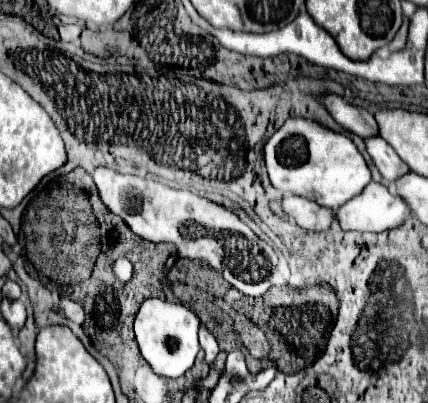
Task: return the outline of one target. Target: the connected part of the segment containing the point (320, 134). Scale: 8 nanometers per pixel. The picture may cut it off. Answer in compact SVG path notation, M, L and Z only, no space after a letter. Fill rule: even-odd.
M288 118L264 146L264 162L272 186L282 194L296 194L338 210L370 182L366 160L350 138L312 118Z

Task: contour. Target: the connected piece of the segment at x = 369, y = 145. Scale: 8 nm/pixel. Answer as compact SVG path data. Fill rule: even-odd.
M368 136L368 140L364 140L364 144L366 144L366 150L368 150L370 158L374 160L376 168L388 182L394 182L398 176L408 172L408 166L400 160L400 156L392 150L392 146L388 146L380 136Z

